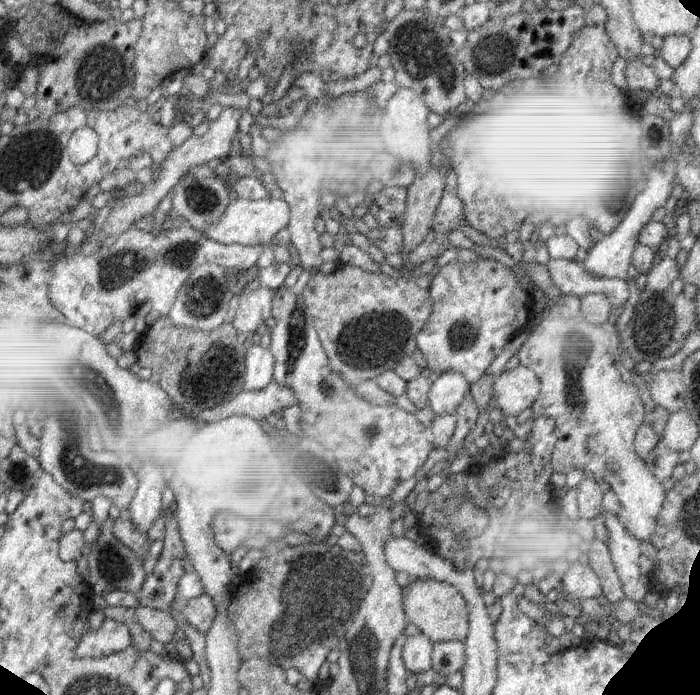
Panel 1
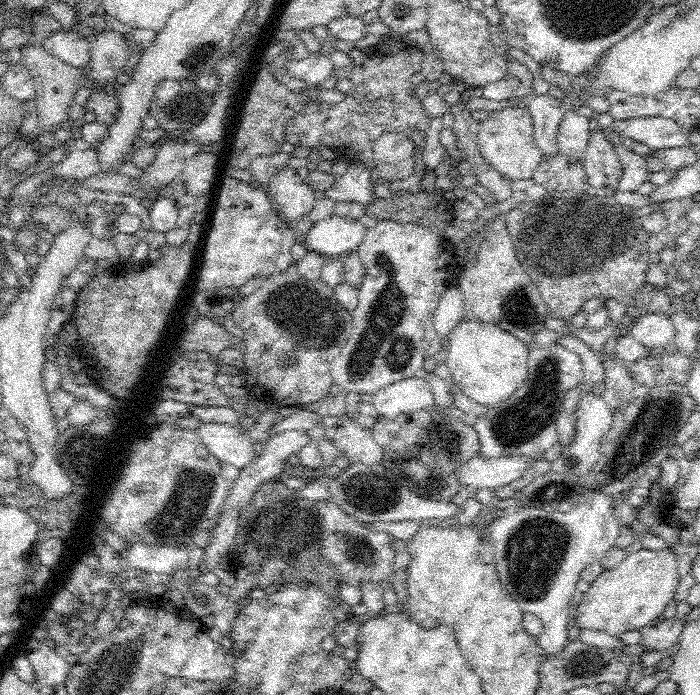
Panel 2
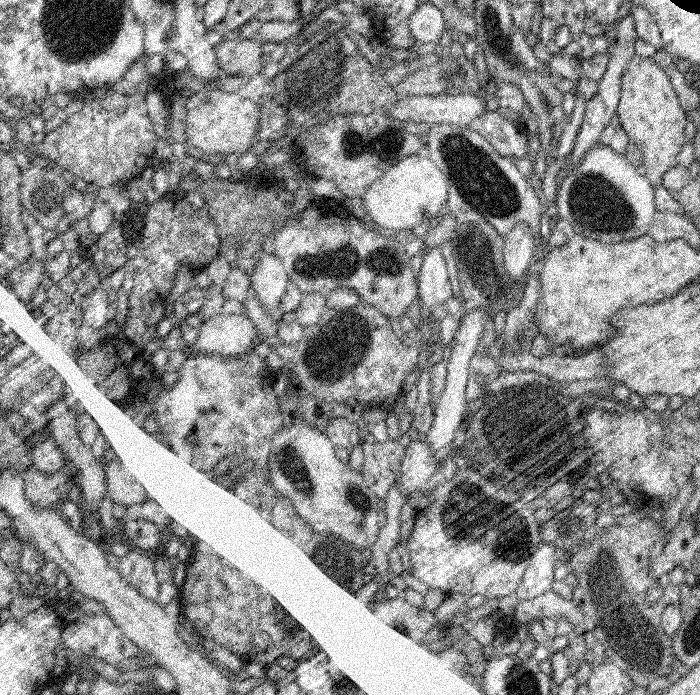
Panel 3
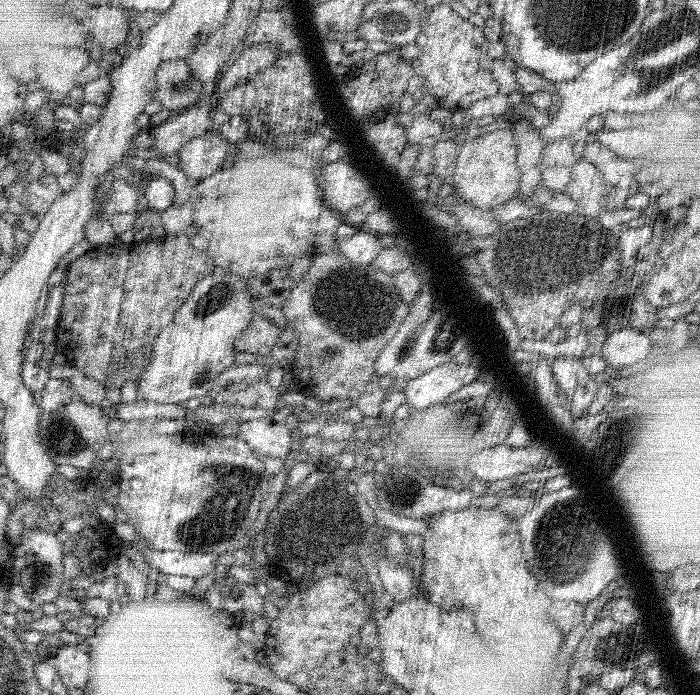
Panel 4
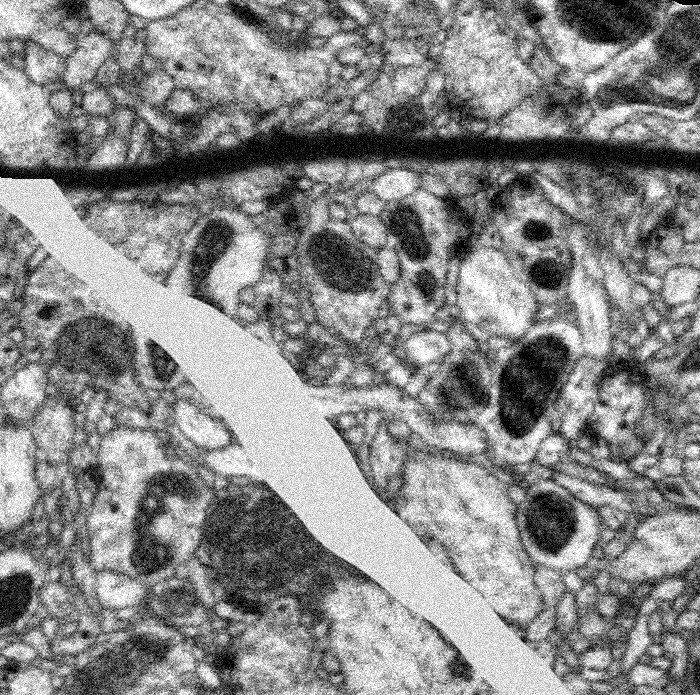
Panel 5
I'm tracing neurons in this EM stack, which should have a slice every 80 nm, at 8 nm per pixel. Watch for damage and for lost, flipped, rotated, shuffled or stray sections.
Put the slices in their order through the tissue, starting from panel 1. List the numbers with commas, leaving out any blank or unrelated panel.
1, 2, 4, 3, 5

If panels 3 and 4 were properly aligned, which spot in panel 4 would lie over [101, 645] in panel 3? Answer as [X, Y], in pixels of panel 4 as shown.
[31, 181]

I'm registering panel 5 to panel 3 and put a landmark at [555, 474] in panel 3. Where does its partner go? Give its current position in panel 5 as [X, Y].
[234, 581]

